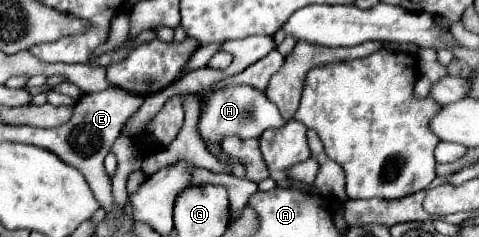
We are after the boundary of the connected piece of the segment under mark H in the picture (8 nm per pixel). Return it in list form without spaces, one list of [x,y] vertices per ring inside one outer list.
[[[229,84],[223,88],[215,88],[201,98],[201,112],[197,122],[197,132],[201,140],[209,140],[211,144],[221,144],[227,136],[235,136],[241,140],[259,138],[267,128],[279,128],[285,120],[281,118],[277,106],[267,100],[267,96],[247,84]]]

